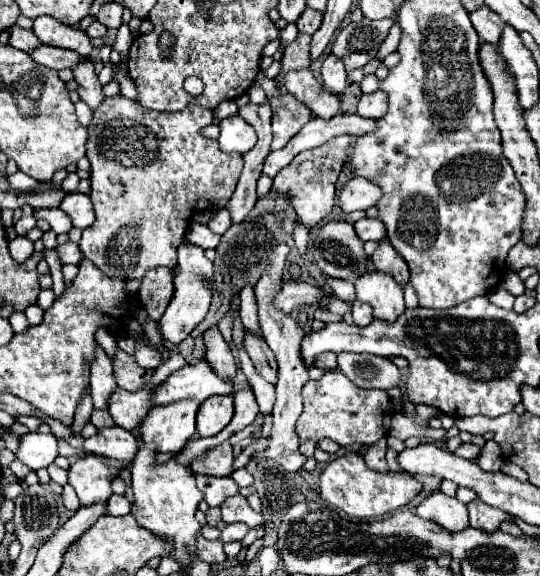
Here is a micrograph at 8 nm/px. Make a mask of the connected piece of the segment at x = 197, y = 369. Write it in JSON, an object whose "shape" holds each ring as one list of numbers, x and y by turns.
{"shape":[[201,360,197,364,185,364,183,368,175,370,159,388,155,388,151,394,151,408,183,398,195,398,203,402,209,396,231,394,231,392,233,392,233,384,219,380,211,372,209,364]]}

